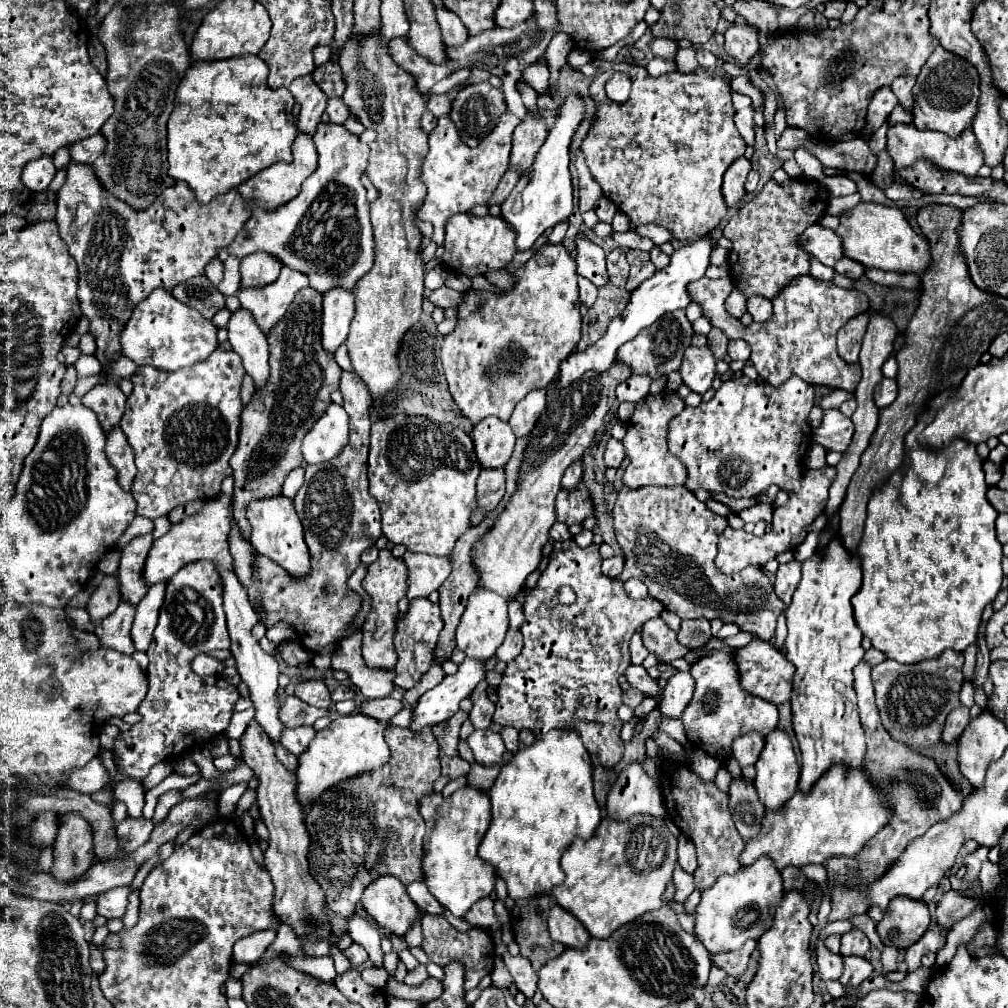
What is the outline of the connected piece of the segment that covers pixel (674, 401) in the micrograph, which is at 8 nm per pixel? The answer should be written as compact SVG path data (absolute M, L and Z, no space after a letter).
M667 391L665 395L649 393L641 401L637 401L635 413L629 419L627 437L623 437L623 445L627 447L627 457L631 459L631 463L623 475L623 483L627 487L631 487L631 489L639 489L645 485L675 487L675 485L685 483L685 477L687 477L685 465L677 457L673 457L667 449L667 425L683 409L685 409L685 401L679 397L677 391Z

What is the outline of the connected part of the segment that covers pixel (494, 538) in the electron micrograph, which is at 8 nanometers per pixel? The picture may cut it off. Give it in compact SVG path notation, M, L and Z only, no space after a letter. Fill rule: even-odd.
M615 361L615 365L611 365L611 369L605 373L585 373L579 377L579 381L549 393L547 409L531 431L531 441L521 465L519 489L503 515L499 515L499 521L495 521L491 533L483 537L473 549L473 563L481 571L481 587L491 589L505 599L517 595L523 589L527 575L537 569L543 557L543 545L549 543L549 529L557 521L555 497L561 491L563 473L567 467L583 459L583 453L589 449L597 429L603 425L603 417L615 401L617 385L629 377L631 369L625 363Z

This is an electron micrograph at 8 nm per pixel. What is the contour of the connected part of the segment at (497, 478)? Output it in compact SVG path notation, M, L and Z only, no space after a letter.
M483 469L477 481L477 497L483 513L475 513L473 525L477 525L505 495L505 469Z

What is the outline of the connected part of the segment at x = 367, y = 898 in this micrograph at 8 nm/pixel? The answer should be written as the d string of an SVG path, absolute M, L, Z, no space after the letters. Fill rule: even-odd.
M383 875L373 881L365 889L361 905L379 927L385 927L395 935L405 935L419 915L405 885L393 875Z

